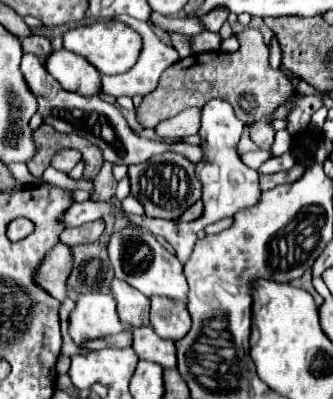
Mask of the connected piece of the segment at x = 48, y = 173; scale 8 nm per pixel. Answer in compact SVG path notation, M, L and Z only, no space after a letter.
M48 167L48 169L44 172L44 179L52 182L59 188L67 188L67 189L80 189L81 190L81 179L78 181L74 181L70 179L67 174L57 171L53 167Z

